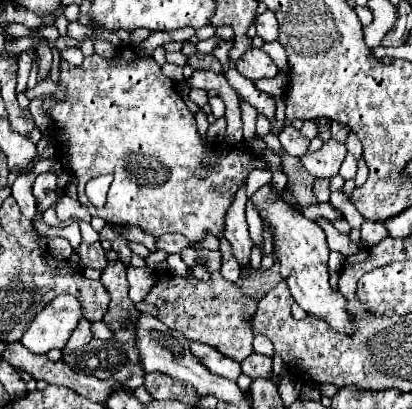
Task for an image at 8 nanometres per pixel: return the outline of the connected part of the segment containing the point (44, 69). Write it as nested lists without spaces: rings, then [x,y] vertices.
[[[44,37],[40,38],[39,47],[36,50],[36,55],[38,57],[38,78],[37,81],[43,80],[46,74],[51,69],[51,64],[53,61],[53,55],[51,49],[47,46],[47,39]]]

